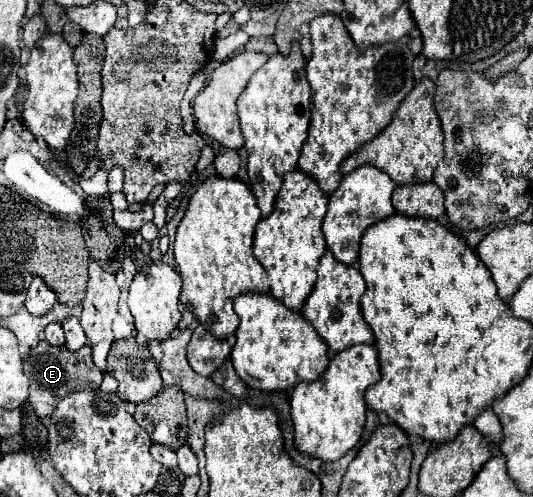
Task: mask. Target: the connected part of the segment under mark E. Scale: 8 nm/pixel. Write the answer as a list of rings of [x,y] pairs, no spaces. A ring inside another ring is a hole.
[[[40,342],[30,350],[30,354],[24,358],[24,372],[30,380],[30,404],[36,412],[36,416],[46,418],[54,410],[54,402],[58,398],[64,398],[64,394],[82,390],[82,388],[92,388],[98,390],[102,384],[102,372],[94,366],[92,362],[92,350],[90,344],[82,346],[80,352],[70,352],[66,346],[48,346],[48,342]]]

